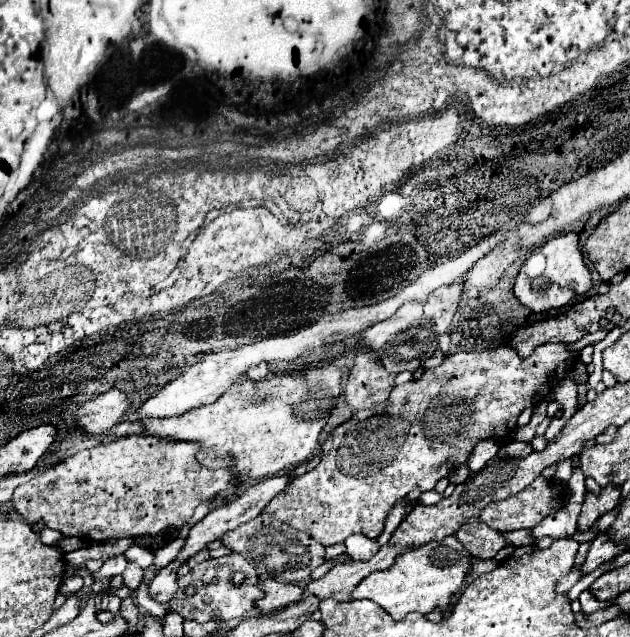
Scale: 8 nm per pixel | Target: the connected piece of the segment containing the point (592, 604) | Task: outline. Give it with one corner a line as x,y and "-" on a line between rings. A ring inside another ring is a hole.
585,590
580,594
579,601
582,606
582,611
585,614
591,614
595,612
596,610
600,609
600,606
603,605
603,603
601,603
591,595
589,590

